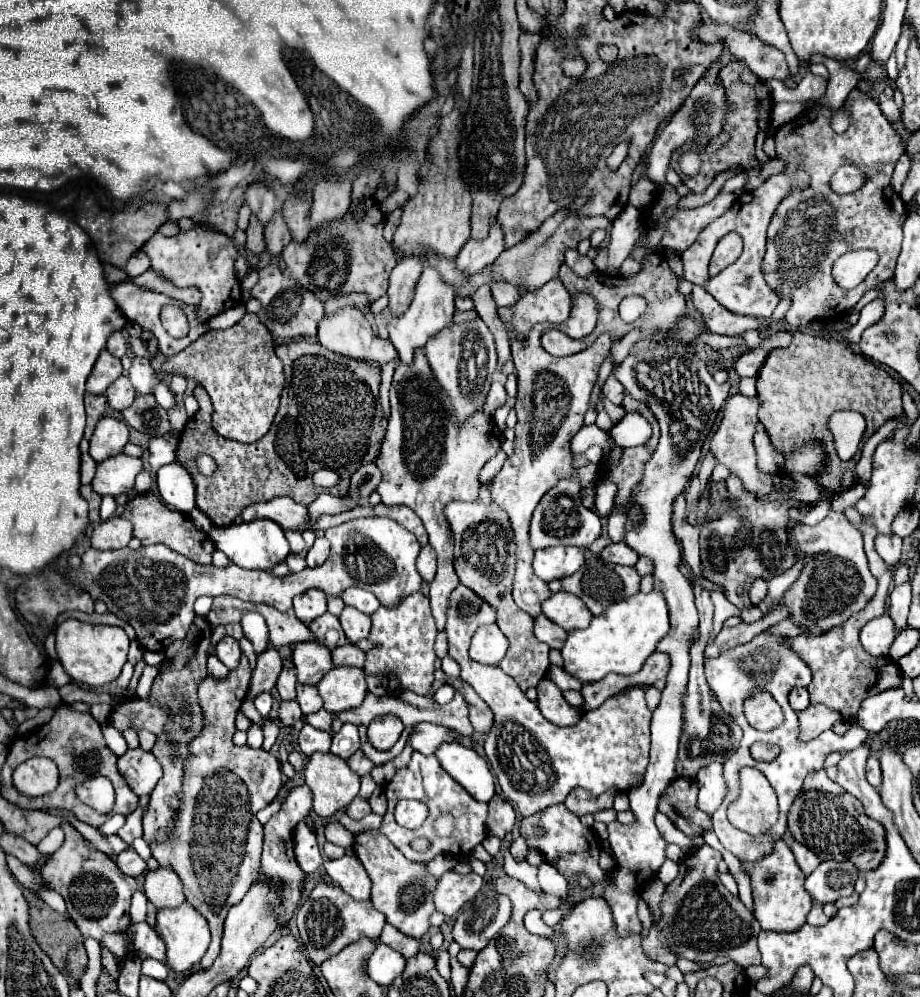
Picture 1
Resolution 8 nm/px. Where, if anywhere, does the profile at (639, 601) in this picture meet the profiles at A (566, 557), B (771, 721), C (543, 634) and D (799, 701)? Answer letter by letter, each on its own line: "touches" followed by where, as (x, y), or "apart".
A: apart
B: apart
C: touches (565, 641)
D: apart

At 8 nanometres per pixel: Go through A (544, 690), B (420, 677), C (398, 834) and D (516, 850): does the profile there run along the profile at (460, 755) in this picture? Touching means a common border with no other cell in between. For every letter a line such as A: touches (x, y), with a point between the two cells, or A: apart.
A: apart
B: apart
C: touches (458, 782)
D: apart

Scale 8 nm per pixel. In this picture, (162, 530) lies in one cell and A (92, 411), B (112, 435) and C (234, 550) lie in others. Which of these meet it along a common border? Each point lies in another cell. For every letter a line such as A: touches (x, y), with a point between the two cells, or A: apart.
A: apart
B: apart
C: touches (211, 540)

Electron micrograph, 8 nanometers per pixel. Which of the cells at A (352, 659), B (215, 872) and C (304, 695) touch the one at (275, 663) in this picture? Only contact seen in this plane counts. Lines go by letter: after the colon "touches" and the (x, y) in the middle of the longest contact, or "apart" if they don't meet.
A: apart
B: touches (248, 686)
C: apart

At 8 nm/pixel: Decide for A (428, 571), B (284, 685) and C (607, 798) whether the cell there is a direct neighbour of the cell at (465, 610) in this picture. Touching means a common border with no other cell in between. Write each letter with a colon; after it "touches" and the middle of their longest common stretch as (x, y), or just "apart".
A: apart
B: apart
C: touches (587, 791)

